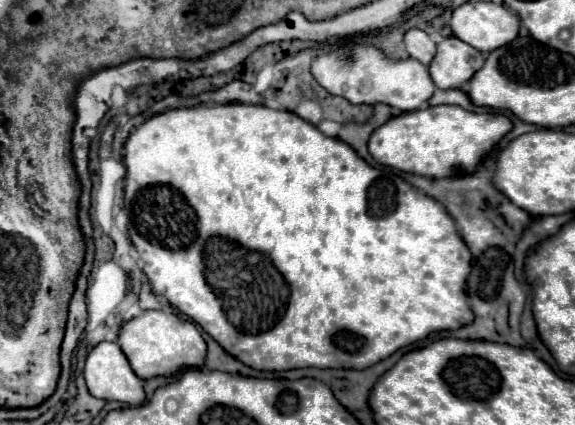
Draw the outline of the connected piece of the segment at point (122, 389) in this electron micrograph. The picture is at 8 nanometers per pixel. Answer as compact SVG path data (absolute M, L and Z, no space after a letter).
M99 342L91 350L91 354L87 356L87 362L85 362L85 382L87 382L89 392L95 398L117 400L117 402L125 402L125 404L131 404L131 406L139 406L145 400L143 380L135 376L135 372L129 366L127 356L123 354L123 350L117 342Z

